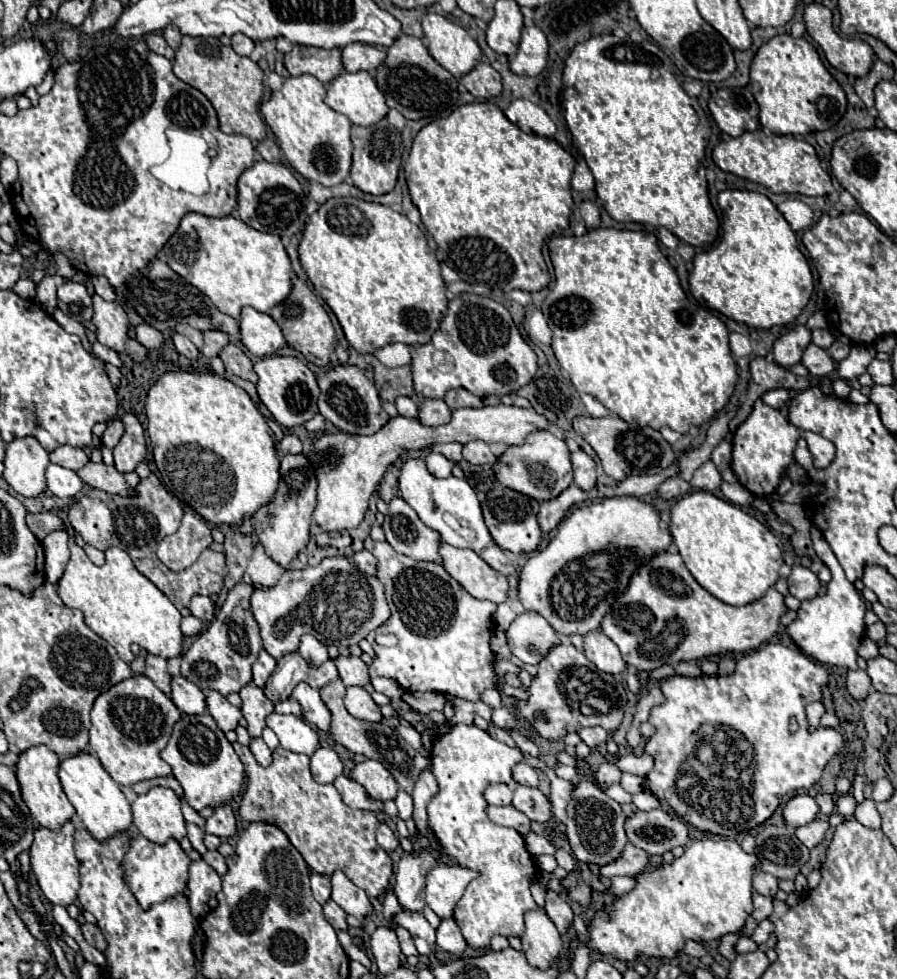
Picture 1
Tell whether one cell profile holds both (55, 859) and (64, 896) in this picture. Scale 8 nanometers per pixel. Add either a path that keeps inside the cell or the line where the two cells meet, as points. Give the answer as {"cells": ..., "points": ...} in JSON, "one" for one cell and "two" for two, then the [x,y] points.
{"cells":"one","points":[[64,877]]}

